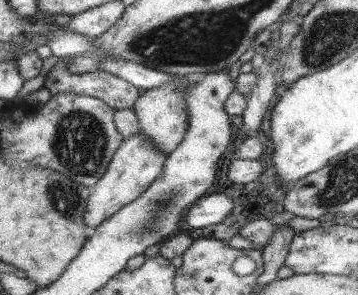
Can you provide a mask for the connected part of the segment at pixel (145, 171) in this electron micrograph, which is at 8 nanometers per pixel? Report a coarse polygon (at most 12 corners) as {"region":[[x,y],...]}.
{"region":[[125,139],[87,199],[91,232],[146,192],[170,154]]}

